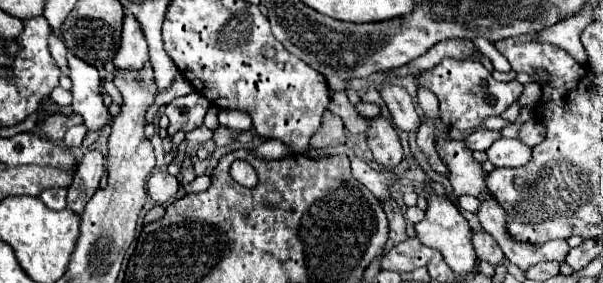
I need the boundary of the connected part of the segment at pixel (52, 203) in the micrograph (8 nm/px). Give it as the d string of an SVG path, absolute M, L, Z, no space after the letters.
M46 189L40 193L40 201L46 203L50 209L64 209L66 207L66 191L64 189Z

